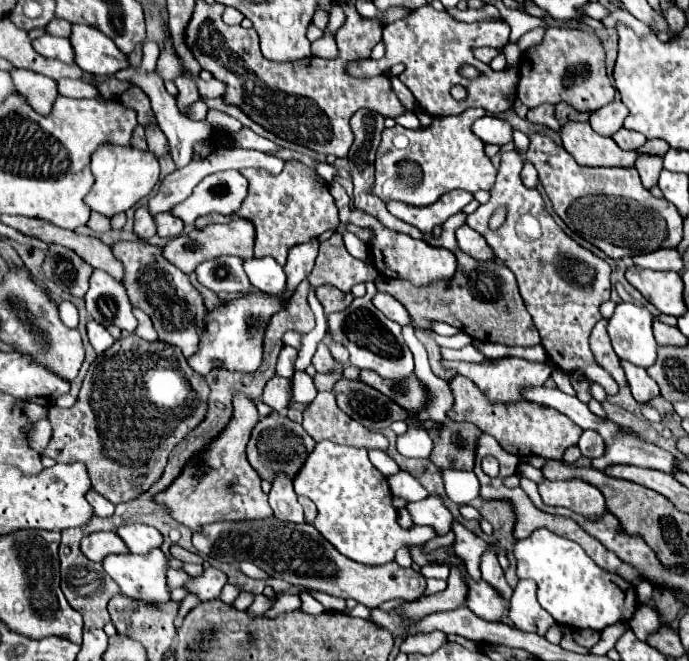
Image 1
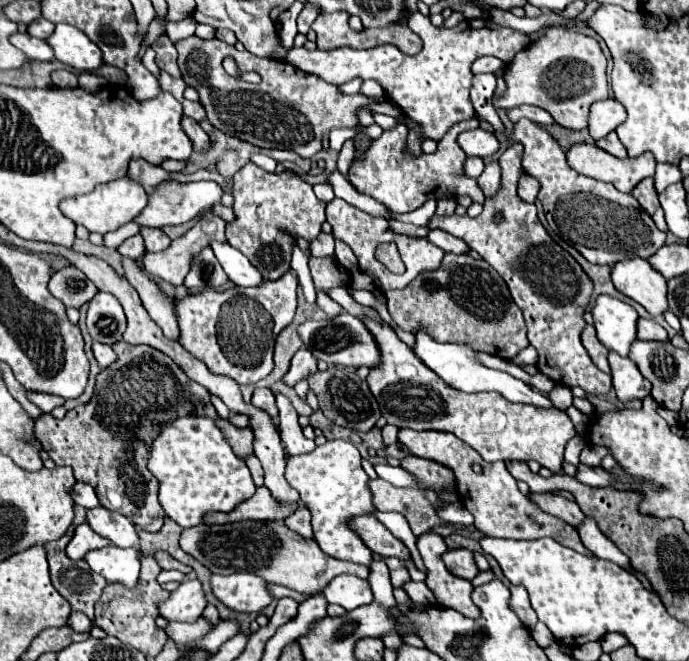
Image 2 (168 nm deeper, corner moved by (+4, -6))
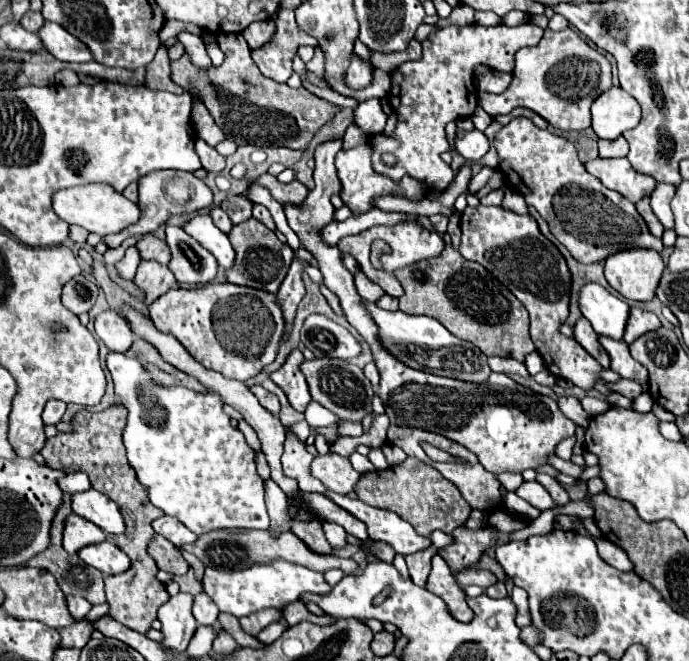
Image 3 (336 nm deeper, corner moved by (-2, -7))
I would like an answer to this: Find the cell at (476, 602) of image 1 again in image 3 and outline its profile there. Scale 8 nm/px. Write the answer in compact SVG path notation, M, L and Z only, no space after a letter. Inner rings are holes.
M435 554L433 556L433 568L425 586L429 592L437 594L439 598L445 600L445 604L449 606L451 614L461 620L461 622L471 622L471 618L475 616L473 610L467 604L467 596L461 590L461 586L455 582L455 576L451 574L451 568L447 568L447 562Z

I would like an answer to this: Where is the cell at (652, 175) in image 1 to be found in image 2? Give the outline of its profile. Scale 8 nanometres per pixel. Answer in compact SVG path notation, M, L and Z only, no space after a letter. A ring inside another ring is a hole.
M647 179L647 181L641 181L633 191L631 195L639 201L639 205L649 213L653 215L657 209L659 209L659 199L657 199L657 193L653 189L653 179Z

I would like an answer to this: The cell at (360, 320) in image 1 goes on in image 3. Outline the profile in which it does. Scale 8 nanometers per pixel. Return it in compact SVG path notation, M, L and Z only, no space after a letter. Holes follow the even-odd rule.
M311 314L311 316L305 320L305 324L303 324L303 328L301 328L301 342L303 342L317 358L329 356L329 358L351 360L351 358L355 358L355 356L361 354L361 342L359 342L347 328L335 324L333 320L329 320L329 318L323 316L323 314Z

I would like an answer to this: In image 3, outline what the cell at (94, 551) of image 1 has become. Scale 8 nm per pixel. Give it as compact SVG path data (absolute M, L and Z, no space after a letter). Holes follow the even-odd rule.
M71 514L67 518L65 532L63 532L63 548L69 554L77 554L81 548L95 542L105 542L105 540L107 540L107 534L93 522L87 522L77 514Z

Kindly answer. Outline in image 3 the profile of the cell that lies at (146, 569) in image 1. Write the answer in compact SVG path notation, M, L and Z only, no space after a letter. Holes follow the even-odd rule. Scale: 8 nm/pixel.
M109 540L83 548L79 552L79 556L89 566L101 570L105 576L109 576L109 574L121 574L121 572L125 572L125 570L131 568L129 556L123 550L119 550L119 546L115 546Z

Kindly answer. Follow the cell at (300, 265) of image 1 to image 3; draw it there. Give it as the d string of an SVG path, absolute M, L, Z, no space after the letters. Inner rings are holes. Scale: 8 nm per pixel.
M229 282L169 290L149 306L149 314L155 326L161 332L171 332L197 362L233 380L255 378L267 364L275 362L285 332L277 294Z

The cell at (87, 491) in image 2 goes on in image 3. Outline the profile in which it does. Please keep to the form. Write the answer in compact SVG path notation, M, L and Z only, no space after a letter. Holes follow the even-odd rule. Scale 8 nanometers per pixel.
M73 472L73 474L65 474L61 480L59 480L59 486L63 492L69 492L69 494L77 494L77 492L87 492L91 490L91 482L87 478L87 474L83 472Z

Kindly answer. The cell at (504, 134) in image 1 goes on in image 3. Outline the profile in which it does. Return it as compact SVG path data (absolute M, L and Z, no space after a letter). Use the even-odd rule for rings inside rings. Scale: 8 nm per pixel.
M457 130L455 148L467 162L479 162L489 152L489 138L479 130L471 130L471 132Z

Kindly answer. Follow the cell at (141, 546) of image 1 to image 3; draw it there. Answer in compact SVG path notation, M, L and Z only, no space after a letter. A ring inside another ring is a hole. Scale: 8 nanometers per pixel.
M97 490L73 494L73 512L85 520L97 524L109 536L125 534L125 522L123 522L123 516L121 516L117 504Z

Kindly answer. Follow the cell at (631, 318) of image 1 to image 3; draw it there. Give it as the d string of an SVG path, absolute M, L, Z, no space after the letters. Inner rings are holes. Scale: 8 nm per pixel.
M591 282L581 288L579 306L581 306L583 316L591 322L593 330L599 336L623 340L625 326L627 326L627 314L631 310L631 306L625 300L613 296L603 286Z

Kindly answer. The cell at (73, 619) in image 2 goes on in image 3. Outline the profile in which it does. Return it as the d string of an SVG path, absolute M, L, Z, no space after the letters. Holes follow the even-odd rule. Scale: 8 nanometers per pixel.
M67 596L67 606L69 606L69 612L75 620L83 620L87 616L87 612L91 610L91 604L79 596Z

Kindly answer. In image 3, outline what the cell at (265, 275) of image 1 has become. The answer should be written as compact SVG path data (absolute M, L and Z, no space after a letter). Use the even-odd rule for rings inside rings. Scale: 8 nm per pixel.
M193 216L189 224L183 226L187 234L191 234L195 240L199 240L219 262L221 268L229 270L235 264L235 250L231 248L231 242L227 234L223 234L211 220L211 216Z

